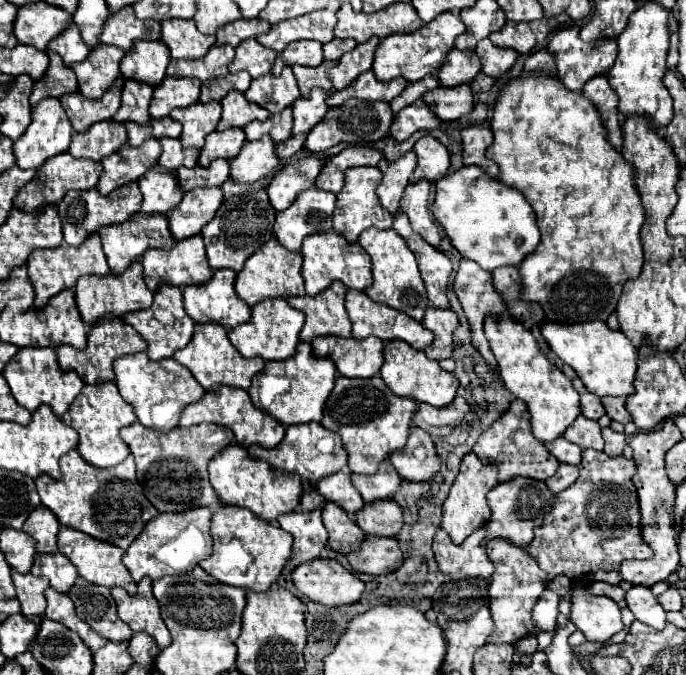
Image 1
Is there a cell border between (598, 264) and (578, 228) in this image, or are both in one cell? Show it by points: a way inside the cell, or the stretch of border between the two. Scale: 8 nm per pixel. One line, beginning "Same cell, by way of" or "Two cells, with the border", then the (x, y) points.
Same cell, by way of (595, 244)

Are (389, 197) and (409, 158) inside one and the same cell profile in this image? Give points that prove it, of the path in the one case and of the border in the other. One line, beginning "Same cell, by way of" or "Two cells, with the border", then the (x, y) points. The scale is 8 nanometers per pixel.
Same cell, by way of (398, 177)

